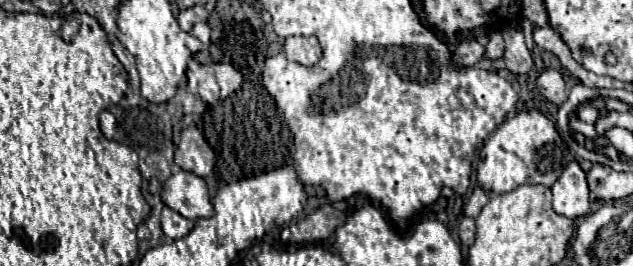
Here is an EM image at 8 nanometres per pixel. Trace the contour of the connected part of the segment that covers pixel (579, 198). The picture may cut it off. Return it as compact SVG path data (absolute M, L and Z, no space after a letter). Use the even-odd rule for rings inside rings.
M572 161L564 173L552 185L552 209L568 219L584 217L590 213L586 175L576 161Z

